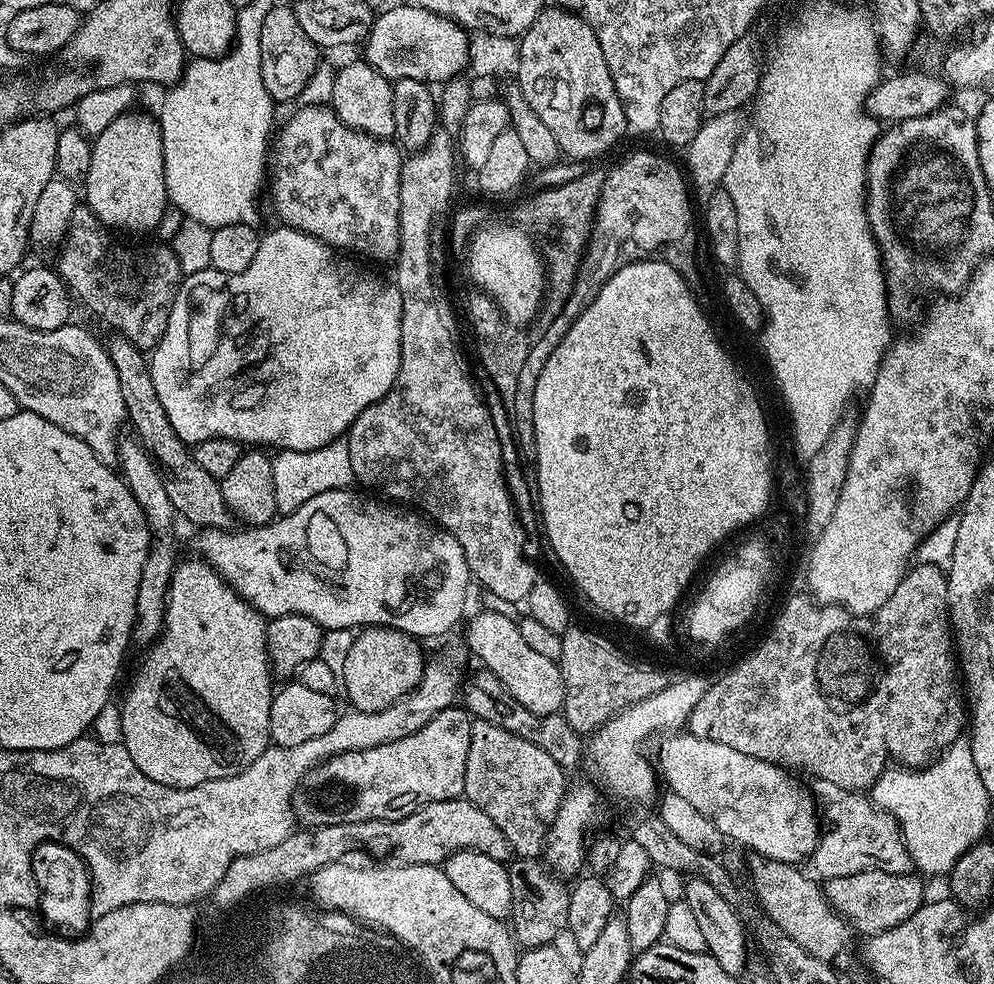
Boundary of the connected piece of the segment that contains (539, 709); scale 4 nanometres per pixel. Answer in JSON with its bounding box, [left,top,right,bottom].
[466,612,564,715]

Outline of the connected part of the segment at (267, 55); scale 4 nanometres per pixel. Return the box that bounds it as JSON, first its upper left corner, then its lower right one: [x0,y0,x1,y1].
[262,6,322,102]

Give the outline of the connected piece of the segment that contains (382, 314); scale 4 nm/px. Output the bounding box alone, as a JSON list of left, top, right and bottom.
[148,226,402,451]

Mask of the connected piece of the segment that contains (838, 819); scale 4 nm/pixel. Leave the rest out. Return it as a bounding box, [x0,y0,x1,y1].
[810,790,914,880]

